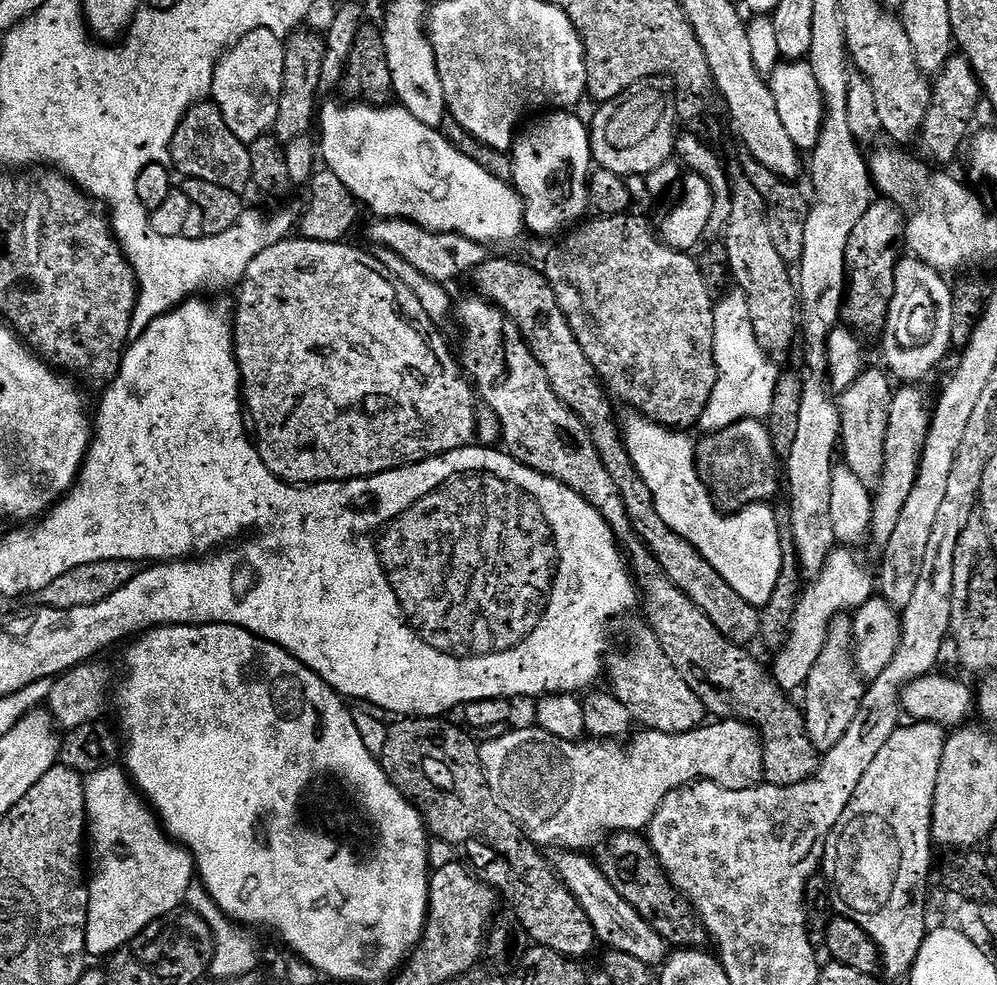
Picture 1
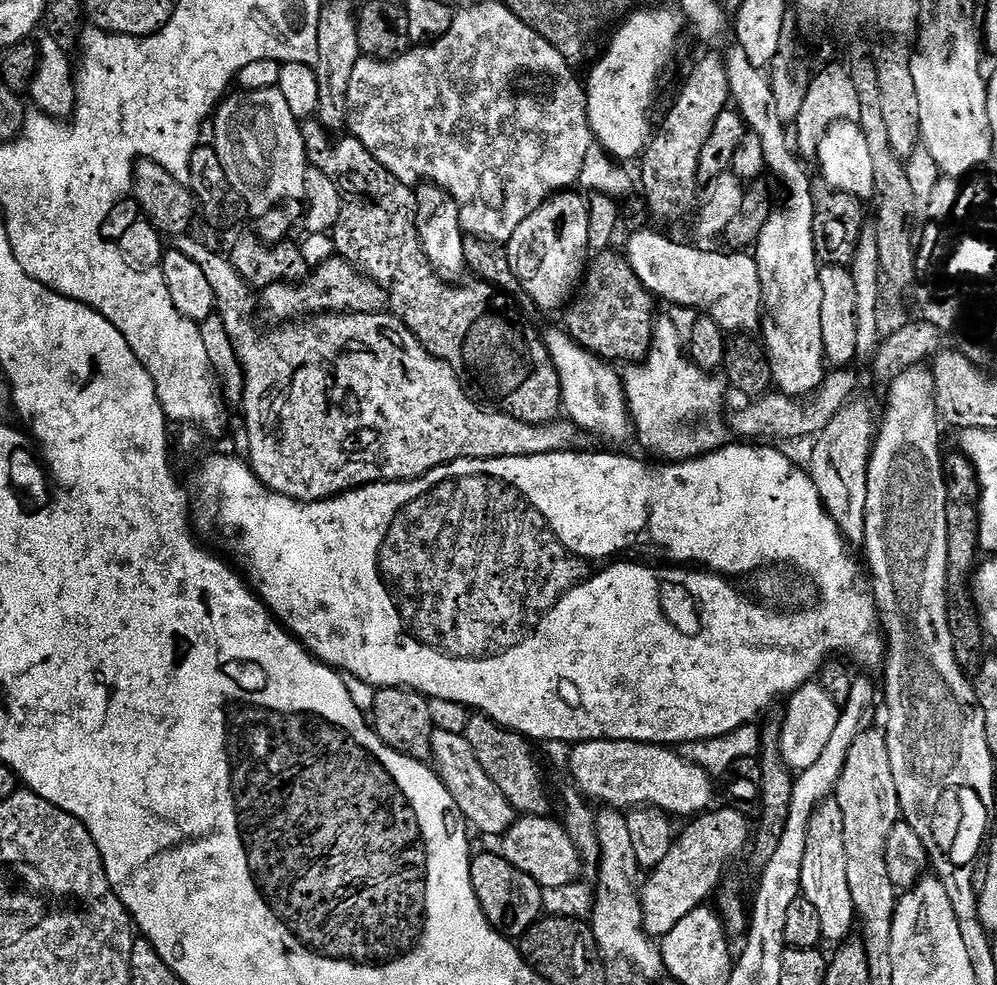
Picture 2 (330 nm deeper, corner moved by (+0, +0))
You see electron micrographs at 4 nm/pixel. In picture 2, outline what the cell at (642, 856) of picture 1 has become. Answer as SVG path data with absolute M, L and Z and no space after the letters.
M479 714L469 715L468 729L464 731L465 739L474 752L478 765L486 770L486 778L494 782L494 786L508 799L510 806L516 809L521 817L547 817L548 792L544 789L544 772L532 753L533 745L517 732L496 724L490 717Z

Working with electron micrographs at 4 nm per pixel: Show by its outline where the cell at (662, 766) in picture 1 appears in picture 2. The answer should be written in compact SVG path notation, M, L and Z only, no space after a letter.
M434 730L431 748L432 762L437 775L450 790L465 821L484 836L502 837L507 829L517 821L518 813L510 806L508 799L497 790L494 782L486 778L486 770L482 770L482 766L478 765L478 760L470 749L468 740L464 736Z

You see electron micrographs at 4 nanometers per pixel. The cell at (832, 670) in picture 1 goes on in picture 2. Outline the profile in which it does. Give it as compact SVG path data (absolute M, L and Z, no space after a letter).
M834 798L819 804L808 823L806 858L802 862L800 891L803 899L808 900L814 910L818 910L822 934L827 943L836 946L853 935L858 917L854 898L850 898L850 886L846 882L846 838L842 826L842 810Z

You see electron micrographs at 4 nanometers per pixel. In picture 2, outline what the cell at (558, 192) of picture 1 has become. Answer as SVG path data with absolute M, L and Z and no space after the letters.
M565 190L547 200L518 226L518 230L514 230L506 245L506 255L517 276L519 290L544 312L559 313L577 295L590 263L587 244L589 201L574 193Z

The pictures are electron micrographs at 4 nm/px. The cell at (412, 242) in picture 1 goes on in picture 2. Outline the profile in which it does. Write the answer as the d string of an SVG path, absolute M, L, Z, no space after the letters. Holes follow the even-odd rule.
M335 259L326 261L317 272L315 269L303 282L297 284L292 282L271 284L268 288L263 289L263 311L265 308L274 319L284 320L280 322L292 322L297 318L307 317L309 314L379 313L381 311L380 307L385 307L386 292L373 283L363 271L353 267L347 259ZM307 312L312 313L307 314Z

